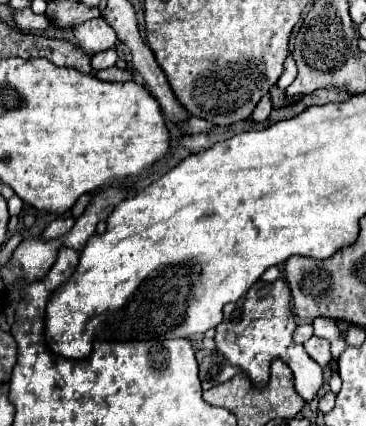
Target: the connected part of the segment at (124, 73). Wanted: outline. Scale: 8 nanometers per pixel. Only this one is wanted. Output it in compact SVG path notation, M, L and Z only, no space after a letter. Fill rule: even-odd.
M113 66L113 68L107 68L107 70L100 70L95 73L95 76L103 82L127 82L127 80L133 80L133 74L129 70L121 70Z

